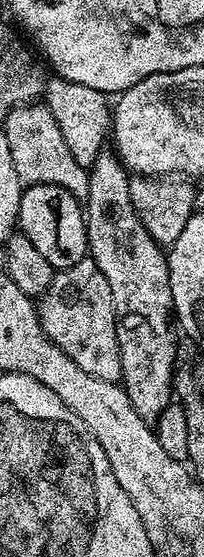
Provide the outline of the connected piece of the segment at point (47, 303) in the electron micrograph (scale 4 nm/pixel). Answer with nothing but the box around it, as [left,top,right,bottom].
[36,258,121,381]

